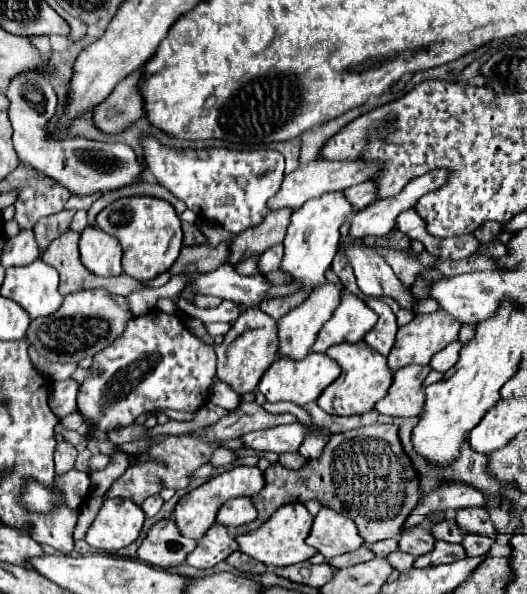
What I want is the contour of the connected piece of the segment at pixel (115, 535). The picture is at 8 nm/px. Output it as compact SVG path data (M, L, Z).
M104 499L100 513L86 533L86 543L94 549L116 553L138 539L144 517L140 505L130 499Z

